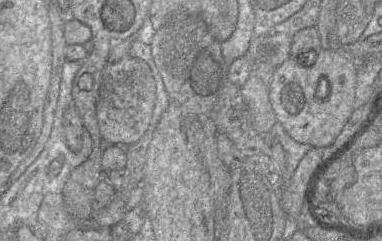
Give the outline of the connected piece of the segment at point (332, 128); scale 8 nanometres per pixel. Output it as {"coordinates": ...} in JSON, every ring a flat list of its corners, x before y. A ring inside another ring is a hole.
{"coordinates":[[343,47,336,50,322,48,318,53,312,54,312,61,307,63,308,59,312,57,310,54,312,53,307,53,308,57,306,57,306,54,302,57,304,63,301,61,301,57,294,58,290,56,280,66,276,67,268,84,269,99,276,120,283,125,295,141,322,149,334,143,353,112,358,63]]}

